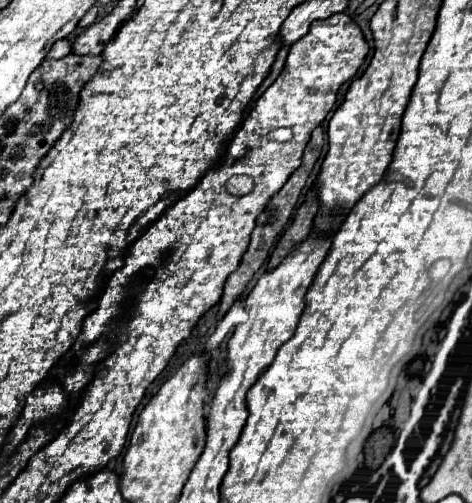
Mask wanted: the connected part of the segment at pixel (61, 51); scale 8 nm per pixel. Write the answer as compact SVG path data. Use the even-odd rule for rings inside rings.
M59 40L59 42L53 44L53 48L51 48L51 52L47 54L47 58L63 58L63 56L67 56L69 52L71 52L71 44L69 44L67 40Z

